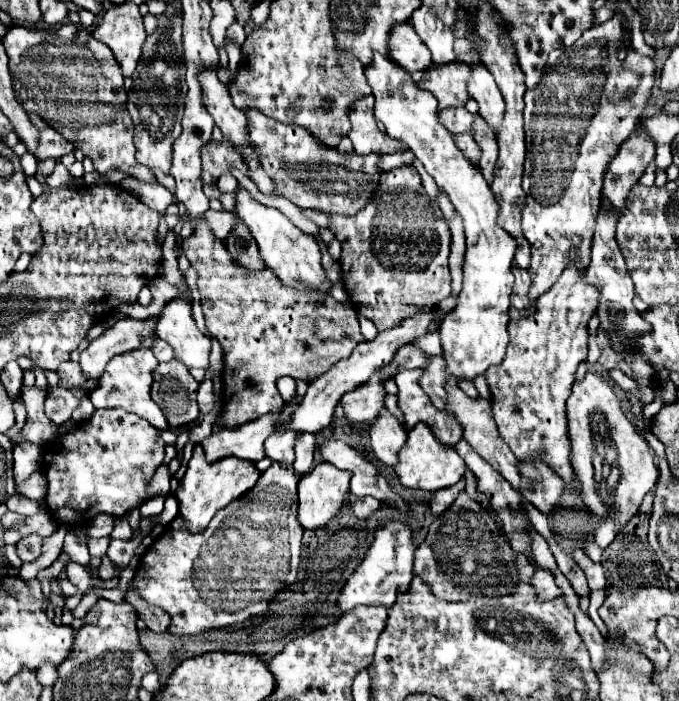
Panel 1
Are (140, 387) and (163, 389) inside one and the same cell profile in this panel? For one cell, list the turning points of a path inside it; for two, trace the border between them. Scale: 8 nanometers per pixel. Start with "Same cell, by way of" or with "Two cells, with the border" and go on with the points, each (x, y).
Two cells, with the border (160, 364), (159, 369), (155, 372), (151, 396), (166, 416), (169, 428)

